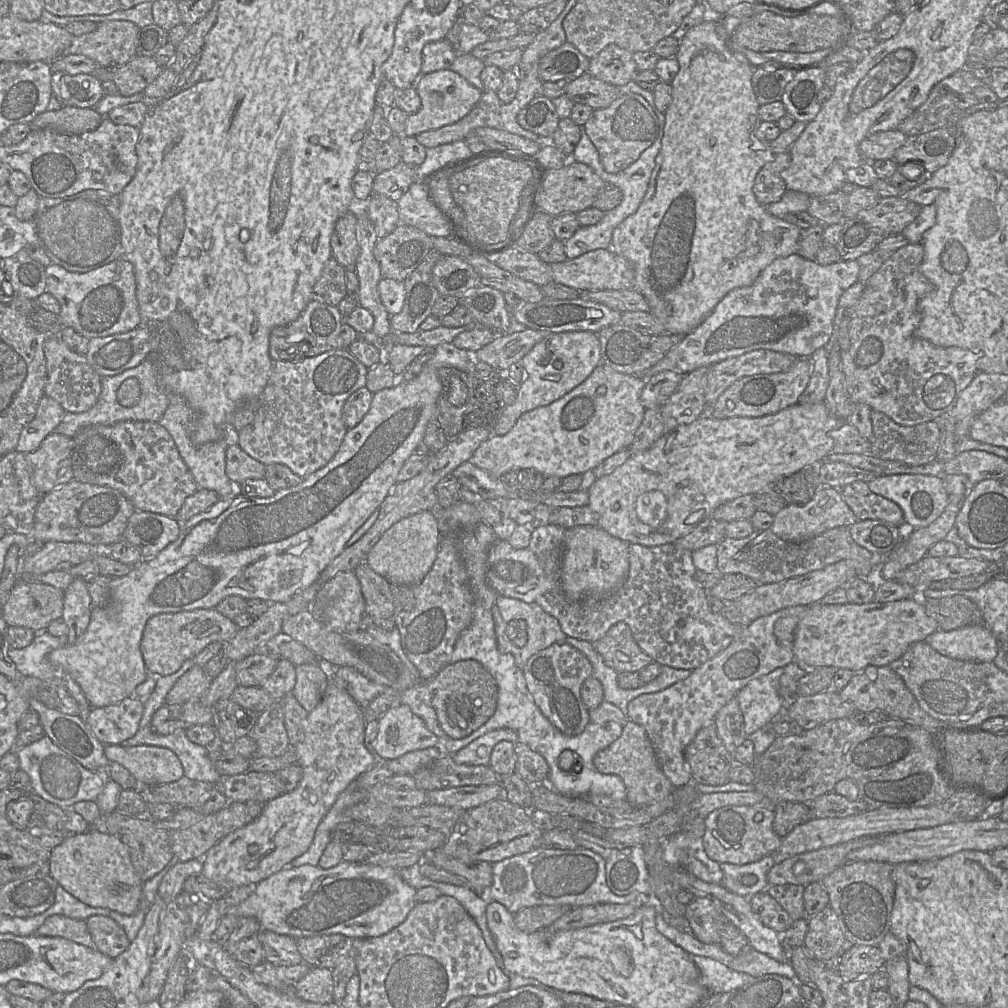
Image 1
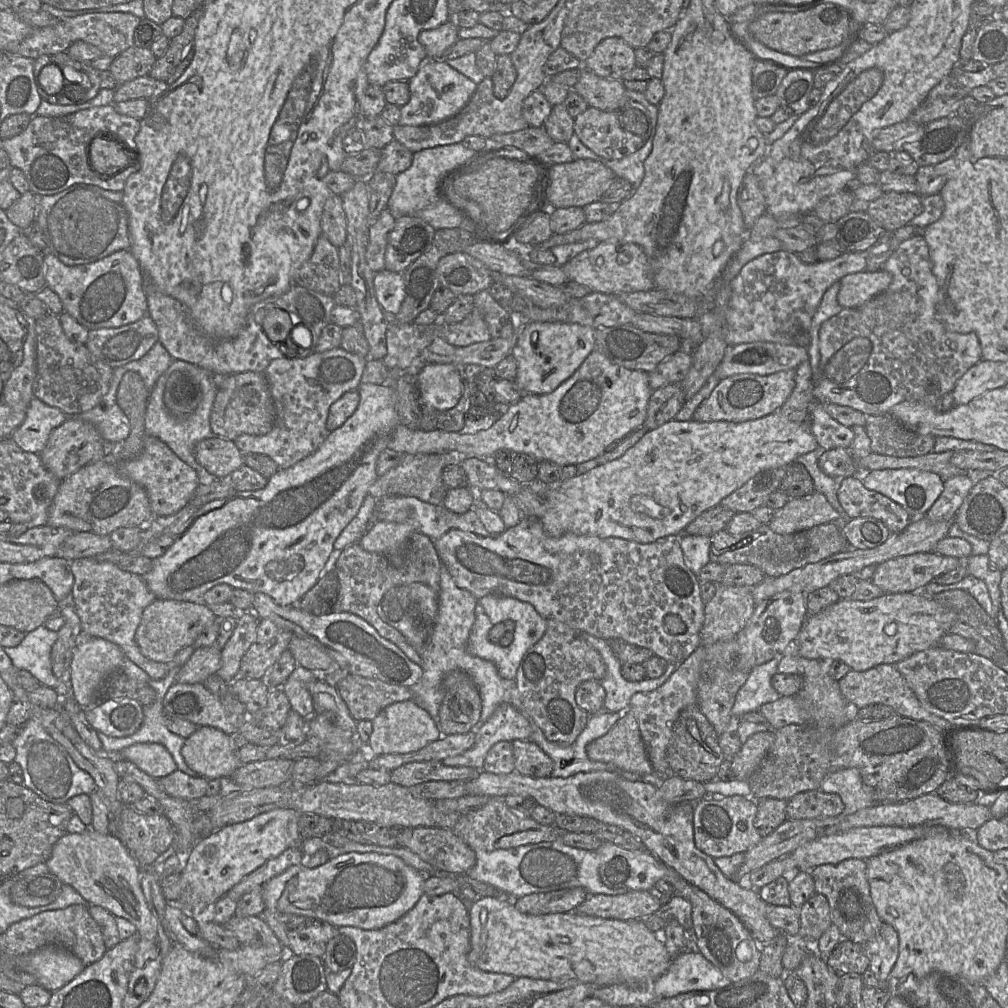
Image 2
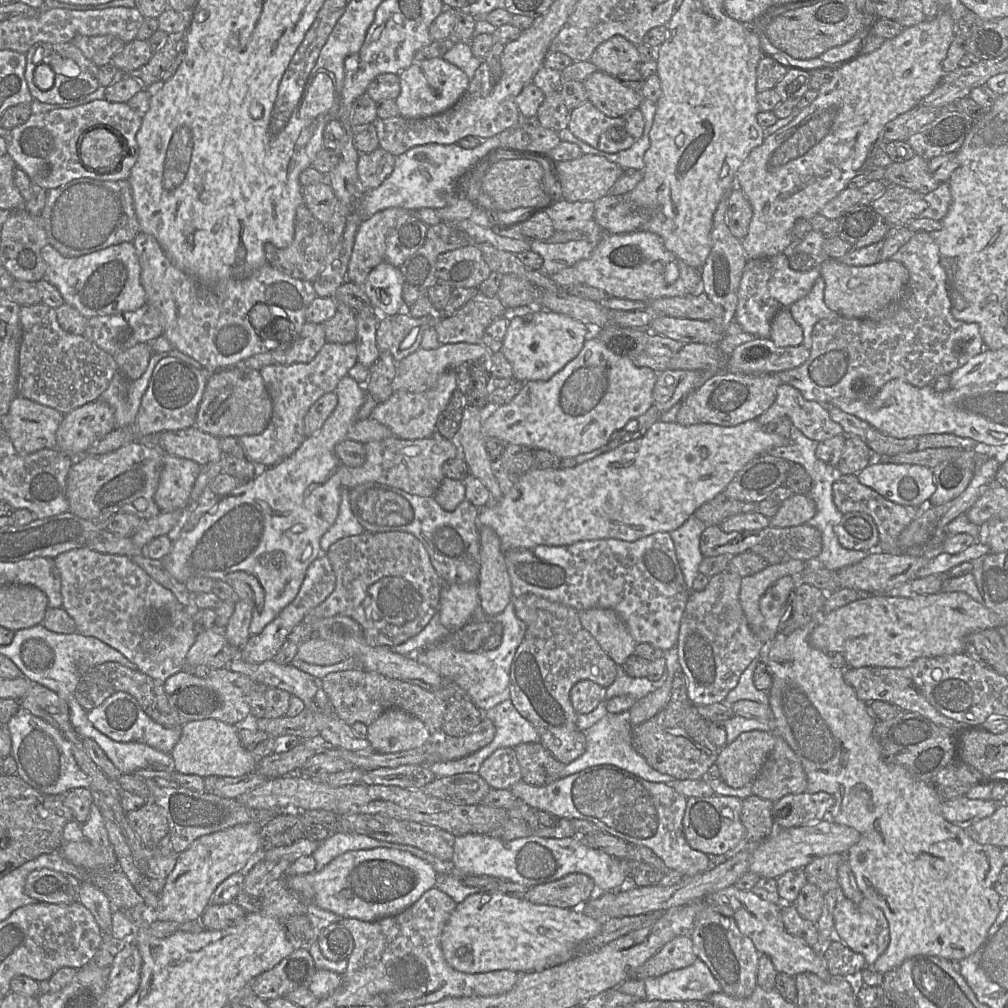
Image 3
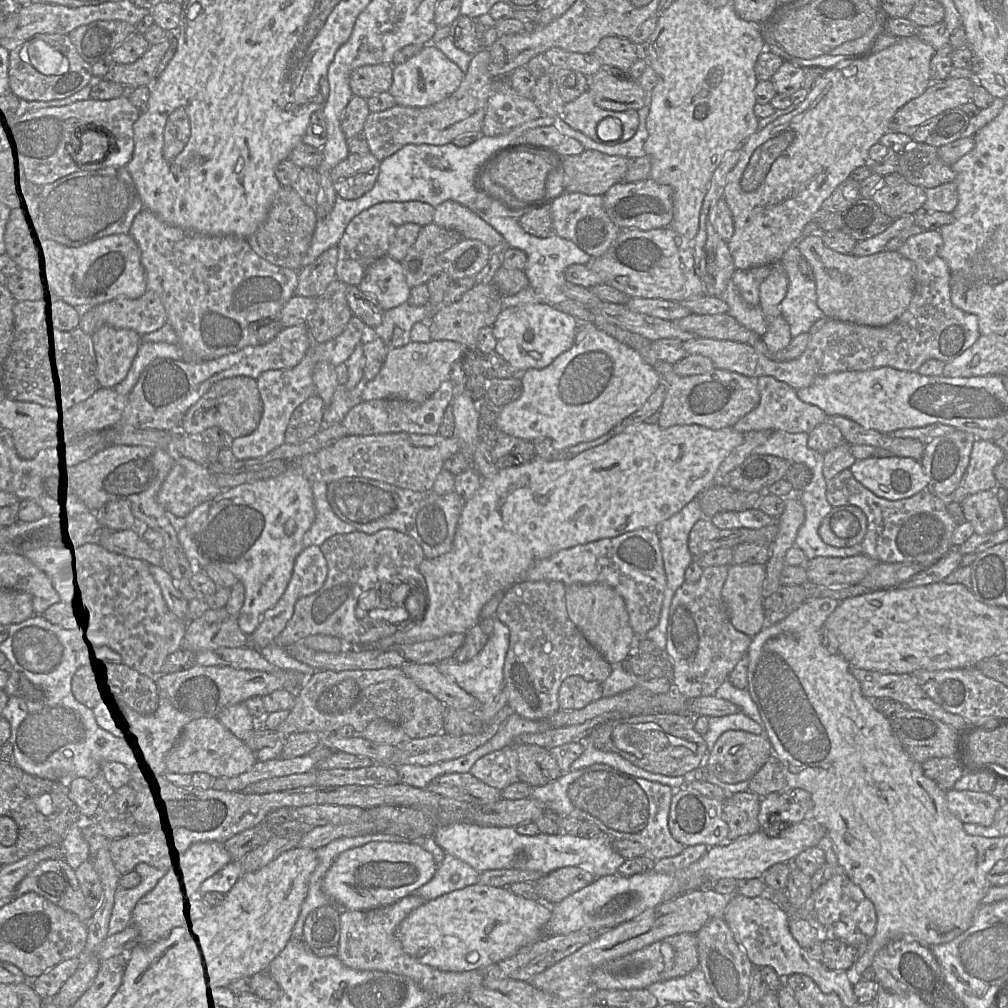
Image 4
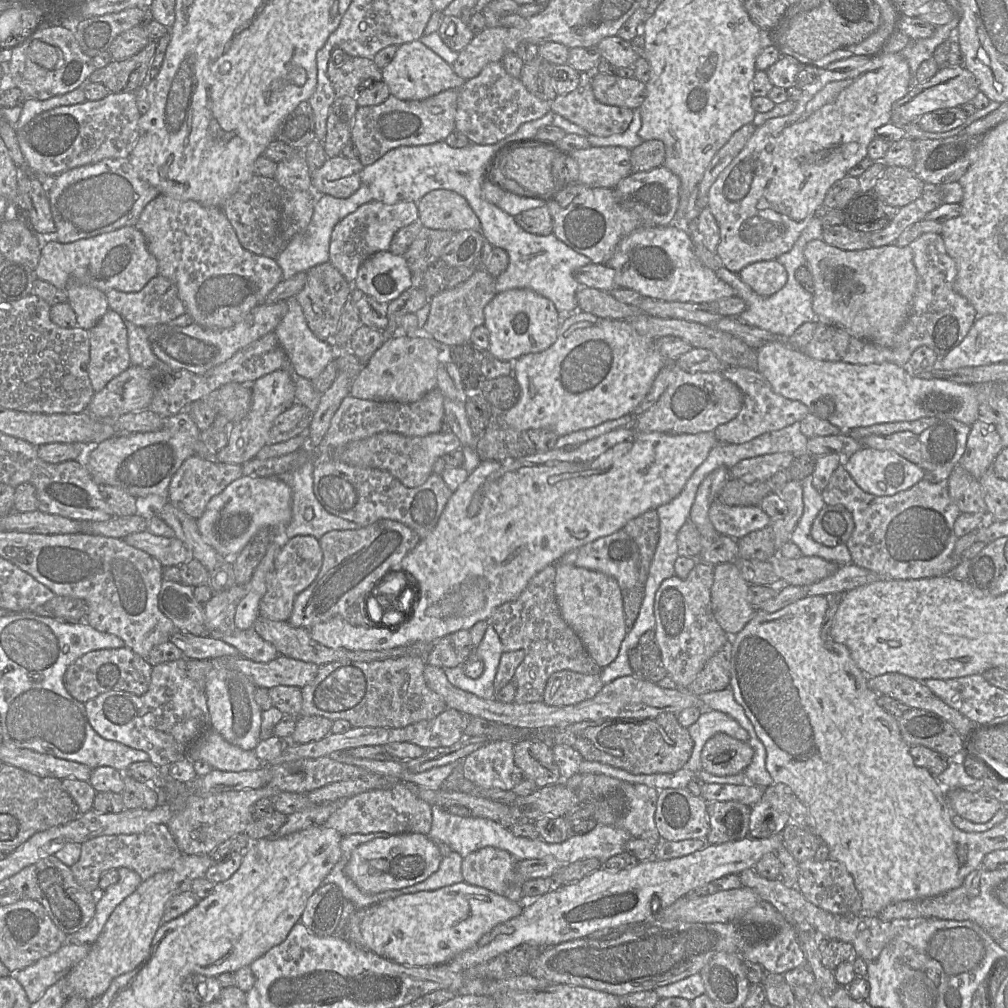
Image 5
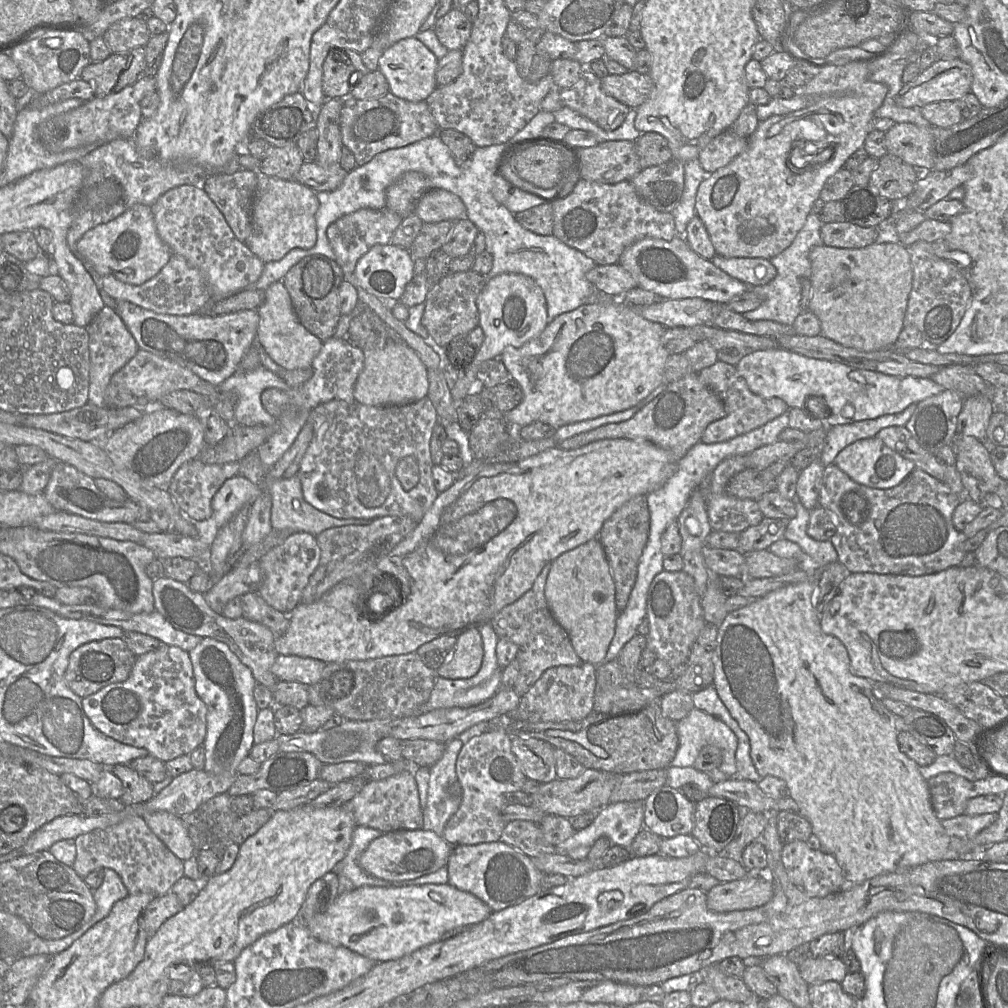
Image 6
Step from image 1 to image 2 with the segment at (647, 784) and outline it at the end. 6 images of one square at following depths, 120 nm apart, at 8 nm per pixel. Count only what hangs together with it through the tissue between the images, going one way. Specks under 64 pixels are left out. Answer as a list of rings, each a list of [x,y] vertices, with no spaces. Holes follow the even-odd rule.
[[[626,711],[623,717],[603,737],[587,746],[591,760],[613,764],[620,770],[642,776],[653,773],[637,719]]]

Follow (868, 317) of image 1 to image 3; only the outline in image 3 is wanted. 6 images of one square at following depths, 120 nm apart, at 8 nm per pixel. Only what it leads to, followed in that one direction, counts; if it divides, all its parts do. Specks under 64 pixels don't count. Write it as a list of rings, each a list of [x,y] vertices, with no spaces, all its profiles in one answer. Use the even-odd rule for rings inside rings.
[[[925,231],[916,232],[914,234],[914,236],[906,244],[904,244],[894,255],[892,255],[892,257],[890,259],[896,260],[896,261],[899,261],[900,263],[902,263],[907,268],[907,270],[909,272],[909,280],[908,280],[906,286],[904,287],[898,301],[896,303],[894,303],[894,312],[892,313],[892,315],[890,317],[888,317],[887,319],[885,319],[883,321],[872,321],[872,320],[858,319],[858,318],[846,318],[846,317],[842,317],[842,316],[835,316],[835,317],[831,317],[831,318],[822,319],[819,322],[817,322],[815,324],[814,328],[813,328],[813,331],[812,331],[812,347],[811,347],[809,358],[802,365],[800,365],[796,368],[781,371],[781,372],[778,372],[778,373],[771,373],[771,374],[776,374],[780,378],[782,383],[786,383],[786,384],[792,385],[795,388],[797,388],[802,393],[802,395],[805,399],[812,400],[812,401],[817,401],[817,402],[819,402],[823,405],[830,405],[831,402],[834,399],[837,399],[837,398],[846,398],[846,399],[850,399],[850,400],[862,400],[862,401],[871,400],[872,398],[874,398],[879,393],[881,388],[887,382],[889,382],[890,380],[893,380],[893,379],[903,380],[903,381],[908,382],[908,383],[912,384],[913,386],[916,386],[916,387],[919,387],[919,388],[931,385],[931,383],[934,381],[934,379],[936,379],[938,376],[950,375],[954,370],[962,367],[971,358],[973,358],[977,354],[981,353],[984,350],[984,341],[983,341],[983,338],[982,338],[981,333],[980,333],[979,325],[977,323],[966,323],[966,322],[959,321],[959,320],[955,319],[953,317],[952,313],[951,313],[950,298],[949,298],[948,291],[947,291],[947,286],[946,286],[947,275],[946,275],[945,269],[941,265],[940,257],[939,257],[939,247],[938,247],[938,244],[936,243],[935,239],[933,238],[932,234],[930,234],[928,232],[925,232]]]

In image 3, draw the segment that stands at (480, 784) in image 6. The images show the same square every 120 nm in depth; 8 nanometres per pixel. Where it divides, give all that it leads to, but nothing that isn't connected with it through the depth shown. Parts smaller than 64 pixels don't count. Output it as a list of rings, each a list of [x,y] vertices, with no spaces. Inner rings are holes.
[[[514,748],[495,750],[481,764],[478,774],[491,789],[510,789],[521,780],[521,769]]]

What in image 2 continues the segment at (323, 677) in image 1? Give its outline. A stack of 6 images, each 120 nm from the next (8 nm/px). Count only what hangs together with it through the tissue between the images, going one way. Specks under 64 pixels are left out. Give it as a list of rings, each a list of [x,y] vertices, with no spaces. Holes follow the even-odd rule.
[[[300,665],[281,687],[287,696],[291,709],[305,718],[314,714],[313,697],[308,689],[308,684],[318,679],[317,674]]]

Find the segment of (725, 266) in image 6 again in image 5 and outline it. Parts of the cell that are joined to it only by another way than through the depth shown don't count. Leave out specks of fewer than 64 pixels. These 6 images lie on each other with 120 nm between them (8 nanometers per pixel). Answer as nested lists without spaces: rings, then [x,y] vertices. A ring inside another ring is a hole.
[[[777,259],[752,263],[738,274],[757,294],[764,297],[782,289],[788,278],[785,267]]]

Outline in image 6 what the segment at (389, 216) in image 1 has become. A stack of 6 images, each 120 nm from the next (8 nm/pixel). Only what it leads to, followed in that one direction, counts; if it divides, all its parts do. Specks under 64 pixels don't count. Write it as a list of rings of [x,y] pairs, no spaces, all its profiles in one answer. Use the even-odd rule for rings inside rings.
[[[362,208],[331,223],[327,228],[327,238],[336,256],[335,261],[343,274],[352,274],[358,260],[374,245],[389,244],[394,231],[403,219],[397,213],[386,208],[379,210]]]

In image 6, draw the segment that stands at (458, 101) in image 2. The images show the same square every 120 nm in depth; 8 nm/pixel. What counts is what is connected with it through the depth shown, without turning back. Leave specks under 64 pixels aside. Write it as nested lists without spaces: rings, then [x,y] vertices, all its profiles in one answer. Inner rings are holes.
[[[409,37],[397,41],[384,51],[378,61],[378,67],[389,84],[389,91],[410,102],[425,101],[438,87],[435,74],[438,58],[417,38]]]

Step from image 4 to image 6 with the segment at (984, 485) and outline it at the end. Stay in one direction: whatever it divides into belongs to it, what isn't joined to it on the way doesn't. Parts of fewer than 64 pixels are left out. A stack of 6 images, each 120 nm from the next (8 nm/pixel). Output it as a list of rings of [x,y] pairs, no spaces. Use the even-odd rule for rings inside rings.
[[[987,396],[964,398],[963,408],[958,416],[958,434],[972,436],[982,442],[987,439],[986,431],[994,413]]]

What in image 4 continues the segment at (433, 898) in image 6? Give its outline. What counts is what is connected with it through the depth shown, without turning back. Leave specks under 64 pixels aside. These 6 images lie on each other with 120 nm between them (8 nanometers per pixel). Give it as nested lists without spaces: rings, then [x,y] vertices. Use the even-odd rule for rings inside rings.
[[[479,882],[444,894],[413,910],[399,925],[397,936],[411,957],[443,971],[470,971],[505,960],[542,938],[551,906],[526,899],[508,887]]]

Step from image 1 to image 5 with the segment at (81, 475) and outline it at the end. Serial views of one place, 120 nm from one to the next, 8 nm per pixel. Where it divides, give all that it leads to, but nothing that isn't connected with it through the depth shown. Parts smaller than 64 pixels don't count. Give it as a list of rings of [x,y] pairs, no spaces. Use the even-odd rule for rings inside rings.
[[[201,456],[188,457],[173,475],[169,487],[169,502],[191,518],[199,519],[210,499],[221,493],[231,482],[243,475],[242,465],[212,462]]]

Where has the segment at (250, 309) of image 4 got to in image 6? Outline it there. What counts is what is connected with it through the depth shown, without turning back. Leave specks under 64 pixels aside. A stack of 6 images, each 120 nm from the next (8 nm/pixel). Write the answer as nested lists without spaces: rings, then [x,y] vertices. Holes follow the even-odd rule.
[[[181,185],[170,189],[150,207],[158,236],[170,247],[172,254],[183,256],[191,266],[201,272],[209,287],[211,302],[226,299],[246,290],[260,278],[264,263],[235,237],[223,215],[202,187]]]

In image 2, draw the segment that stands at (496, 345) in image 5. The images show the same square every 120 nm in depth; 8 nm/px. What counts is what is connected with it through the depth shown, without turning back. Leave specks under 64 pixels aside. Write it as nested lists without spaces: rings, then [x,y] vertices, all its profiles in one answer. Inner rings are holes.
[[[528,322],[516,336],[517,342],[511,355],[517,361],[515,382],[522,394],[542,395],[553,392],[596,349],[595,329],[580,324]]]

